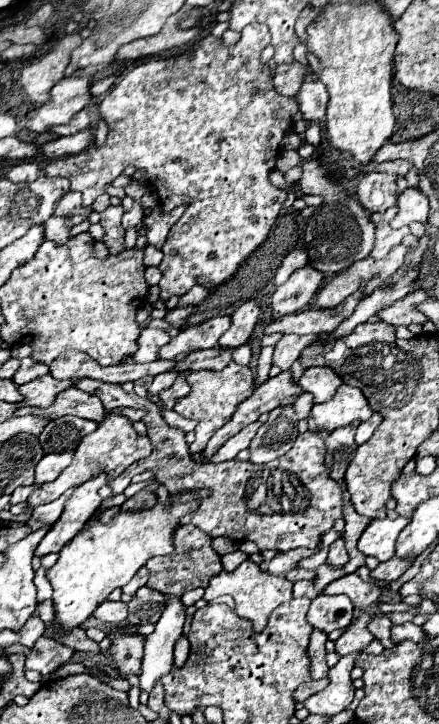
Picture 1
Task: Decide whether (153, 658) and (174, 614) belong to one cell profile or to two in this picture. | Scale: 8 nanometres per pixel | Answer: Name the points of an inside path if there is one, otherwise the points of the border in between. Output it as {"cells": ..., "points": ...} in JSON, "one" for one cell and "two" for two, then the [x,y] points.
{"cells":"one","points":[[162,635]]}

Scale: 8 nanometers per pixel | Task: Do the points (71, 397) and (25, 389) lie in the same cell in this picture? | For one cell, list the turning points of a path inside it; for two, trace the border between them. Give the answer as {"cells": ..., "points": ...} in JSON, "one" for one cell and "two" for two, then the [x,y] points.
{"cells":"two","points":[[21,407],[31,406],[42,409],[49,408],[56,401],[56,396],[60,392],[63,392],[64,390],[66,390],[66,388],[75,387]]}

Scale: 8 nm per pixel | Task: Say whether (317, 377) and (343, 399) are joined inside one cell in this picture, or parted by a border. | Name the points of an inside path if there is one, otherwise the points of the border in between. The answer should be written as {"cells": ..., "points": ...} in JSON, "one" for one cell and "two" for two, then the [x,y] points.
{"cells":"two","points":[[313,404],[323,404],[324,402],[330,400],[330,398],[332,398],[332,396],[336,394],[338,388],[340,388],[340,386],[343,383]]}

